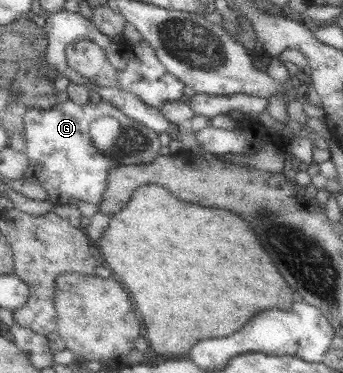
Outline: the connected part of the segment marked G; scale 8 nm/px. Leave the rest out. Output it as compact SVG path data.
M73 100L57 104L53 109L33 109L26 120L26 150L30 165L28 178L42 185L49 194L47 200L56 205L73 205L77 202L91 202L99 205L103 202L104 192L109 186L111 168L119 165L150 164L161 156L159 133L145 124L131 119L123 110L113 104L100 100L97 104L89 102L81 105Z

